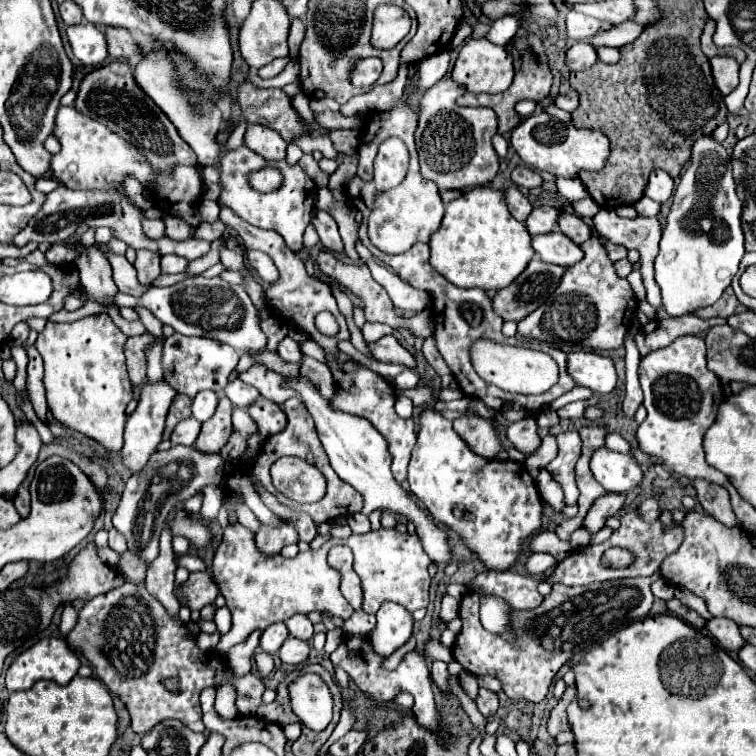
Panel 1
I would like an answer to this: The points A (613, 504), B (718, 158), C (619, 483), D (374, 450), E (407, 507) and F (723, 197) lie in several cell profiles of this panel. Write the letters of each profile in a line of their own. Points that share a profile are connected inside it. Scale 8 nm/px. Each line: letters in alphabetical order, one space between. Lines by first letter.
A
B F
C
D E

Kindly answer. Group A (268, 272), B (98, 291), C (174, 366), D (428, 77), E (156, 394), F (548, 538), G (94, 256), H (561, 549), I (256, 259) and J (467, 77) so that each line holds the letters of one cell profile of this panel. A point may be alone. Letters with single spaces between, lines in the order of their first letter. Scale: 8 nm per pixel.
A I
B G
C
D
E
F H
J

